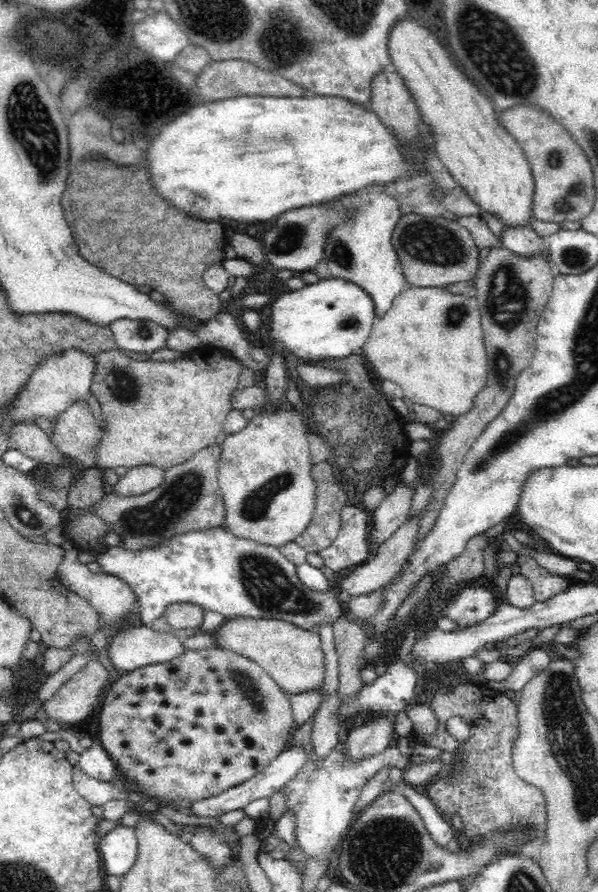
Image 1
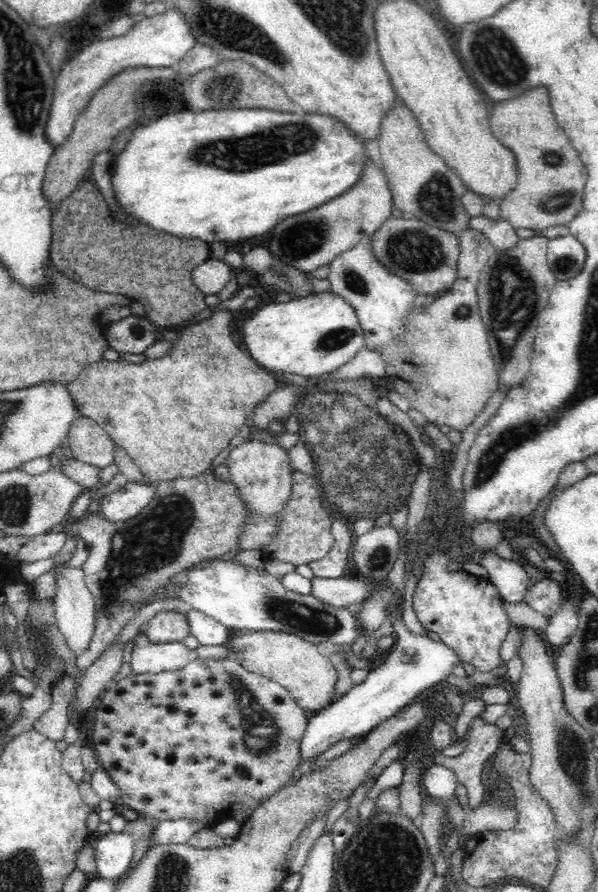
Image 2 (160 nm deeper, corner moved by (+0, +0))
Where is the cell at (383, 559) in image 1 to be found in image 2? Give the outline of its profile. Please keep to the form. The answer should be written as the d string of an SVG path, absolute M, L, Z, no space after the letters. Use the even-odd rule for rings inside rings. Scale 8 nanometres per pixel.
M308 565L297 566L295 571L310 582L310 595L334 608L346 609L350 604L362 603L362 598L377 587L358 576L350 580L343 577L338 580L315 578Z

